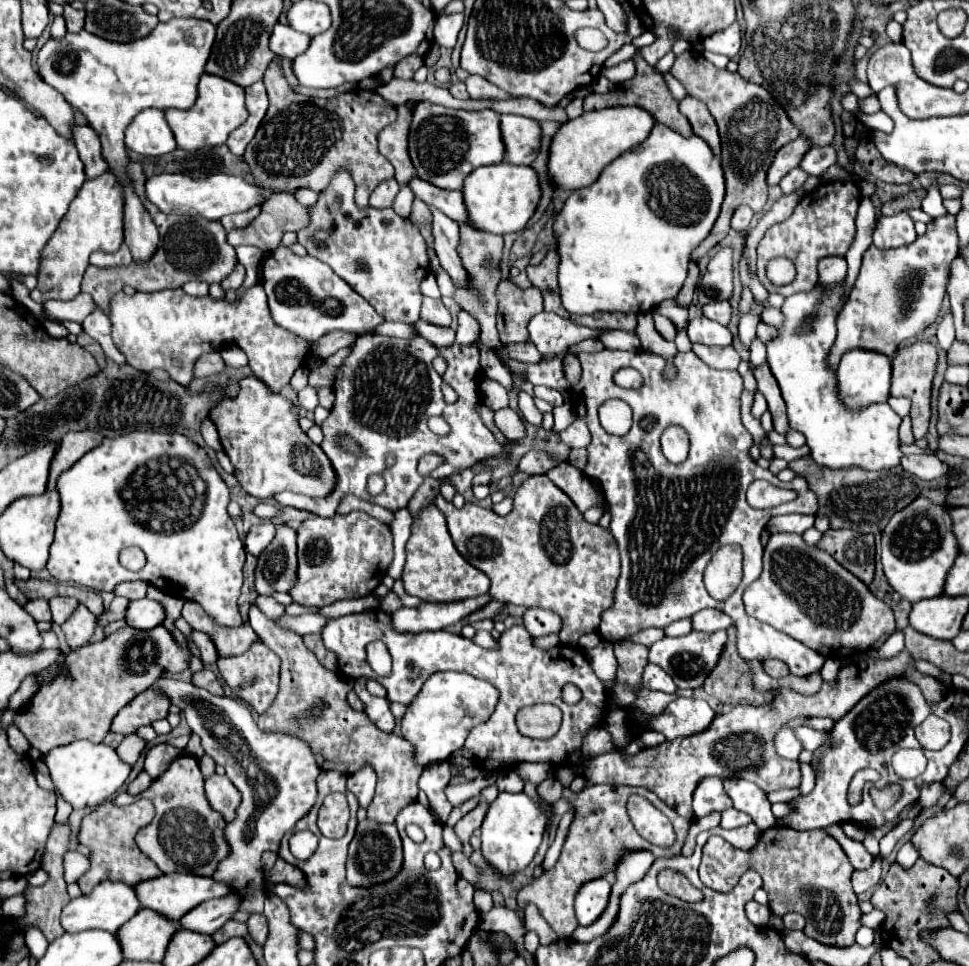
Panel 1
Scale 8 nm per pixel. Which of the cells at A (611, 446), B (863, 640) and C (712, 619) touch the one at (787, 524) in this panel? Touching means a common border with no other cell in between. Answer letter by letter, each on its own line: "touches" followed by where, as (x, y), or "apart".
A: touches (789, 513)
B: touches (786, 532)
C: apart

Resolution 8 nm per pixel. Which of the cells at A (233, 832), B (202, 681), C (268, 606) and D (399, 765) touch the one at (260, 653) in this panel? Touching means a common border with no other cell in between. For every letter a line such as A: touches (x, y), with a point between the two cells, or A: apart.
A: touches (244, 701)
B: touches (220, 678)
C: apart
D: touches (279, 673)

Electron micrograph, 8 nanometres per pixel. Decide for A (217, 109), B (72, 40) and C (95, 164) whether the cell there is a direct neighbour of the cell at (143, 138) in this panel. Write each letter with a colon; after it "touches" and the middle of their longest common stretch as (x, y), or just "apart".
A: touches (171, 128)
B: touches (134, 118)
C: apart

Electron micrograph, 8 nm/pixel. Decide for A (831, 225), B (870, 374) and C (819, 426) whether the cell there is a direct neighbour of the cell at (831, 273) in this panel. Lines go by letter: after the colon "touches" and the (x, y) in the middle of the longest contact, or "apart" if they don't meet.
A: touches (821, 259)
B: apart
C: touches (830, 285)

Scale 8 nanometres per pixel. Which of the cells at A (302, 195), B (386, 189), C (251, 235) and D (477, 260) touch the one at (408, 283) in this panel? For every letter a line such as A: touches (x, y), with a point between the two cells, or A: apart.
A: touches (316, 200)
B: touches (379, 208)
C: touches (307, 223)
D: apart

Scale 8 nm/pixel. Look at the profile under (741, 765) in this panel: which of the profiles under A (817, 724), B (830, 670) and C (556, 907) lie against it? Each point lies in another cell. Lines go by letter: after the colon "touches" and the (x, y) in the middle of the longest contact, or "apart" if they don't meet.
A: touches (822, 717)
B: touches (836, 674)
C: touches (676, 812)

